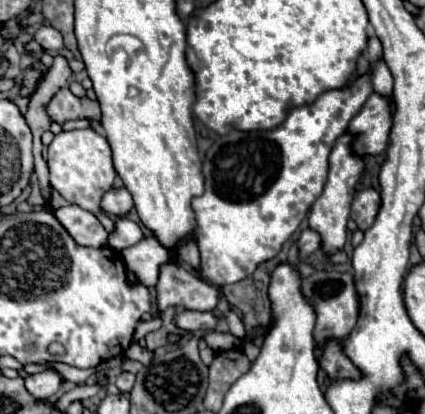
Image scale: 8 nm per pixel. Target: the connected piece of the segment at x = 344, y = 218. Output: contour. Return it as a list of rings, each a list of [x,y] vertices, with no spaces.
[[[342,135],[336,145],[332,147],[330,151],[330,167],[328,167],[328,179],[326,179],[326,185],[324,185],[324,191],[322,195],[314,201],[312,209],[310,209],[310,217],[308,217],[308,227],[314,229],[320,239],[322,239],[322,251],[330,257],[338,251],[342,251],[344,243],[346,243],[346,237],[348,237],[348,229],[346,229],[346,223],[348,223],[348,213],[350,213],[350,203],[352,203],[352,197],[356,193],[356,185],[362,177],[362,171],[364,171],[364,163],[360,157],[356,157],[350,149],[350,135]]]

